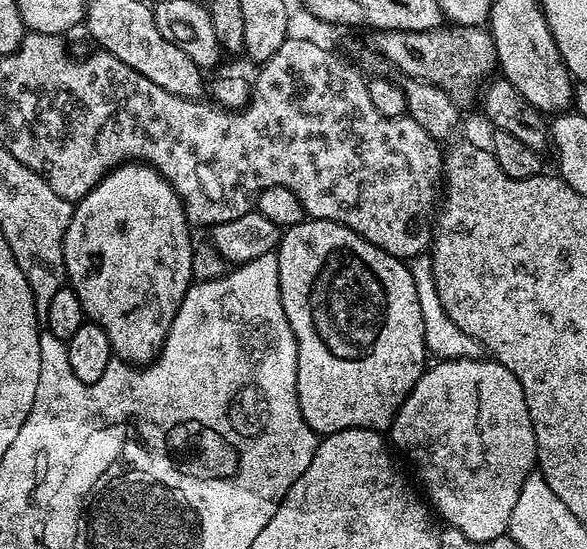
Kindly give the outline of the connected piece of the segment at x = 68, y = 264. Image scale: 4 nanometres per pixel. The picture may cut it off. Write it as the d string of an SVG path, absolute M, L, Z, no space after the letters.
M125 162L118 168L113 168L107 176L104 176L96 184L90 194L86 194L72 209L72 217L68 223L68 229L64 235L64 271L66 273L67 283L78 294L78 302L82 302L82 310L85 317L91 323L102 326L110 338L110 346L113 353L121 359L128 360L129 363L145 365L152 363L157 356L164 350L164 339L174 322L174 314L178 314L178 306L182 306L182 298L188 293L190 285L193 283L192 271L194 265L192 262L192 253L194 241L190 233L190 225L184 207L180 201L180 196L170 186L166 178L157 174L155 168L143 162Z

